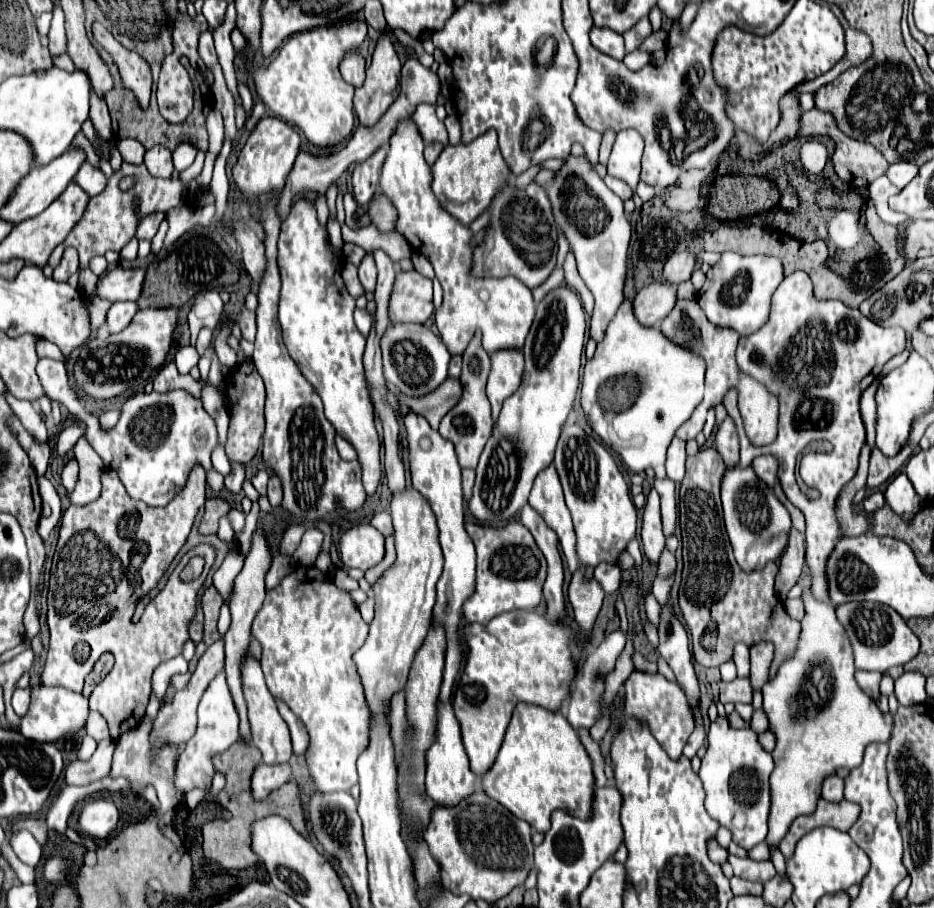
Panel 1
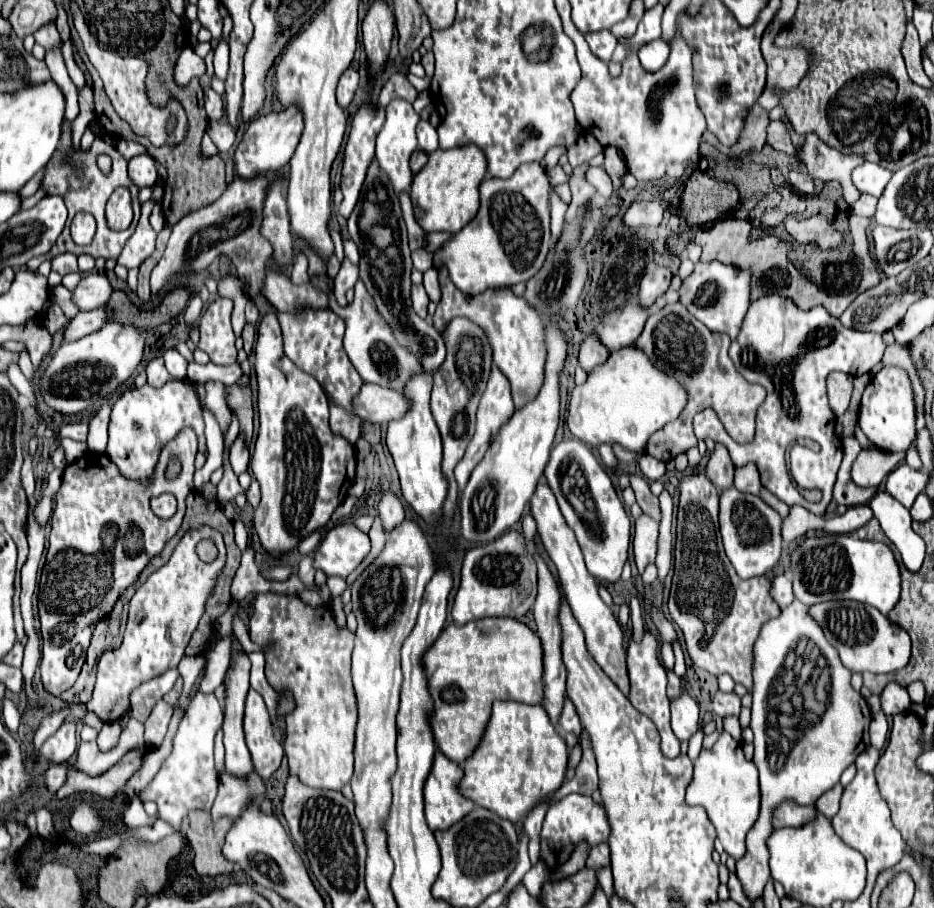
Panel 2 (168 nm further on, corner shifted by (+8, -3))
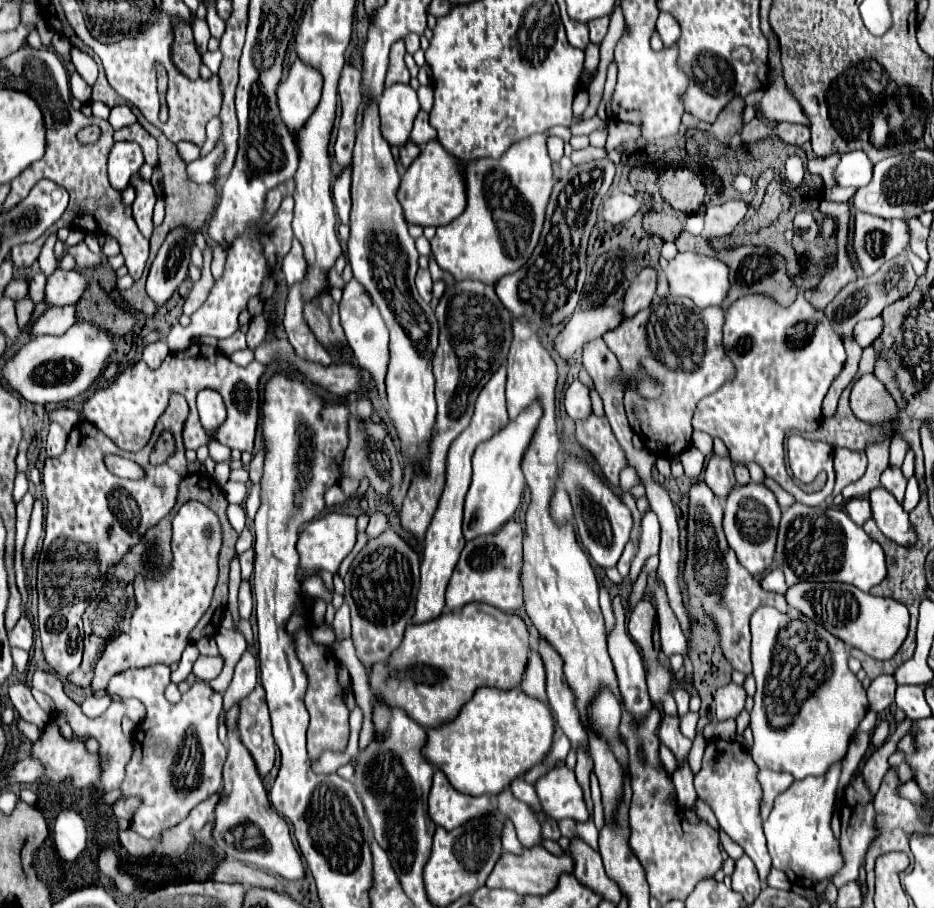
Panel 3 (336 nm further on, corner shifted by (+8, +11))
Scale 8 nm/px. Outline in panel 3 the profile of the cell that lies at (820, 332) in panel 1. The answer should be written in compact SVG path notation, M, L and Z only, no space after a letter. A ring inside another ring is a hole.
M801 294L787 308L779 306L773 298L767 296L743 296L735 300L735 304L731 304L729 310L725 312L723 346L725 346L725 354L735 366L735 378L697 404L693 416L693 428L707 432L713 438L721 438L723 444L729 448L731 460L759 464L765 476L773 478L797 502L807 506L823 504L833 488L823 488L819 492L807 494L797 486L799 480L793 478L791 464L788 462L787 439L790 436L803 438L801 432L814 431L819 427L823 418L821 402L827 394L829 384L841 372L847 360L843 342L833 332L831 322L825 318L823 310L815 310Z

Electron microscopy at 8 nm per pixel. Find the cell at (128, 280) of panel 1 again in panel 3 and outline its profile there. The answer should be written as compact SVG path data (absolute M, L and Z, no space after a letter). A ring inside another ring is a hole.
M57 268L51 276L47 276L45 284L45 304L47 306L67 306L75 304L83 290L87 288L89 280L79 270L61 270Z

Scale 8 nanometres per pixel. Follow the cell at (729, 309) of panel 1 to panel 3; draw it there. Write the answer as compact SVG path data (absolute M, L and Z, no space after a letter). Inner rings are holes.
M683 252L683 254L677 254L675 258L669 260L667 282L669 282L671 296L687 296L699 308L721 306L723 298L727 296L727 290L729 290L729 268L727 268L727 264L723 264L717 258L699 256L693 252Z

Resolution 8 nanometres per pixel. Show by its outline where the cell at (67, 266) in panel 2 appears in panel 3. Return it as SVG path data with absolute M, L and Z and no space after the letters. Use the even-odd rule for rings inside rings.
M85 242L77 244L77 246L69 246L67 254L71 254L77 260L77 268L85 270L85 268L97 268L101 264L101 254L93 254Z

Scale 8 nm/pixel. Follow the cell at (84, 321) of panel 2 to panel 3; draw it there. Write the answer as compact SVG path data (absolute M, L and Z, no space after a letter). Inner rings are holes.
M59 306L59 308L47 308L37 320L33 320L27 328L31 336L59 336L65 334L67 328L75 324L75 306Z

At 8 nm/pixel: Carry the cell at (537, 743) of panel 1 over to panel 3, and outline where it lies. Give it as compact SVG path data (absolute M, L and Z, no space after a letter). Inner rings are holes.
M483 686L463 704L453 720L427 730L423 756L441 768L459 792L469 796L495 796L543 760L551 748L553 732L555 720L543 702L529 698L517 688L499 690Z

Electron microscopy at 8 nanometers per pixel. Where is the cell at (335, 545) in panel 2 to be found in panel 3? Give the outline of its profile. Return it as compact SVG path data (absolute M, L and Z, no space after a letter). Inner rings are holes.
M331 512L331 514L325 514L325 516L321 516L321 518L311 520L311 522L305 526L305 530L299 532L297 552L299 552L299 568L305 572L303 580L305 580L305 578L311 578L311 576L317 576L321 570L327 570L327 572L331 572L331 574L337 572L341 560L343 560L343 558L351 552L351 548L355 546L355 536L357 536L355 522L357 522L355 516Z

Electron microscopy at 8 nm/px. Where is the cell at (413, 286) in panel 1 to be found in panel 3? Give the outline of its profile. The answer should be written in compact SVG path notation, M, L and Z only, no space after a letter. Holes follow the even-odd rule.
M419 268L415 282L417 282L417 290L419 290L421 298L423 298L425 302L431 302L431 284L433 284L433 280L431 280L429 270L421 270L421 268Z

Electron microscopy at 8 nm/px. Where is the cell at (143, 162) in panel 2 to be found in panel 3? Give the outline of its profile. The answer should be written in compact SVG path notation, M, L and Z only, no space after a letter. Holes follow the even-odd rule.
M115 142L109 152L107 162L107 174L111 180L111 186L115 190L125 190L129 184L129 178L139 172L143 164L143 152L135 142Z

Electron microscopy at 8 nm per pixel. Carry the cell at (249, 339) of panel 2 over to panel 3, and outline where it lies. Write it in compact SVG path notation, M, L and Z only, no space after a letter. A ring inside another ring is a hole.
M253 316L251 324L249 324L249 332L247 332L247 346L251 350L255 350L267 336L267 320L265 316Z

